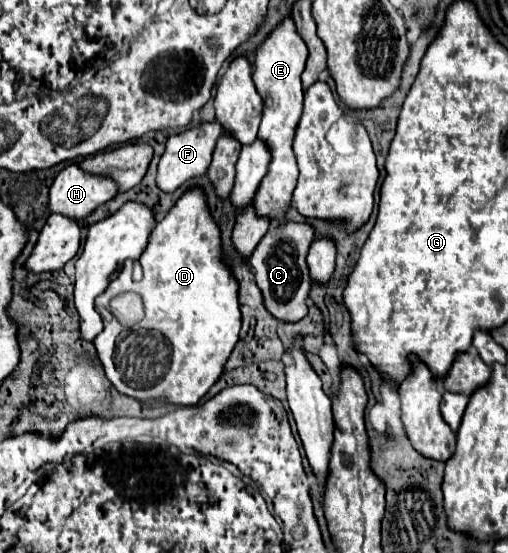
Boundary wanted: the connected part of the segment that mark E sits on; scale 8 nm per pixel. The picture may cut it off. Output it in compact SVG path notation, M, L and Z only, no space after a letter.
M285 16L255 50L253 82L257 84L257 92L261 94L263 106L265 106L261 126L259 126L259 138L267 142L273 154L269 172L261 180L259 190L255 194L255 210L257 214L269 216L275 222L279 220L279 214L287 210L291 202L291 194L297 184L297 176L299 176L291 144L293 144L295 126L299 122L301 106L303 106L301 72L305 68L305 60L307 60L307 48L301 36L297 36L297 26L293 24L291 16Z

